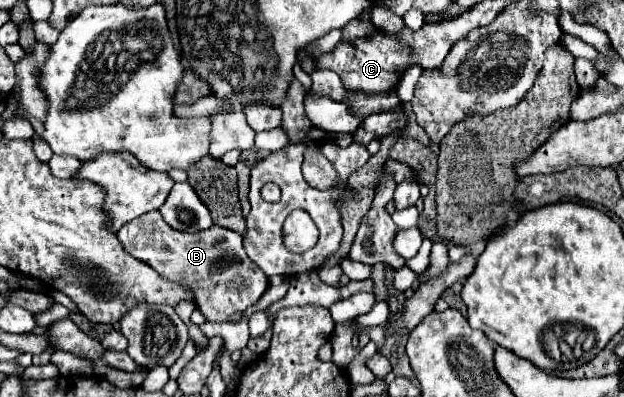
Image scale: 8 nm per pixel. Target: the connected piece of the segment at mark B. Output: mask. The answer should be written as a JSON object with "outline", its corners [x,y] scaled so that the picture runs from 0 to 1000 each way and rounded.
{"outline":[[[248,529],[200,564],[188,594],[210,645],[239,665],[255,695],[303,725],[316,776],[335,811],[364,811],[373,791],[393,786],[412,766],[431,720],[431,700],[389,635],[386,589],[357,569],[338,569],[313,589],[284,584]]]}

